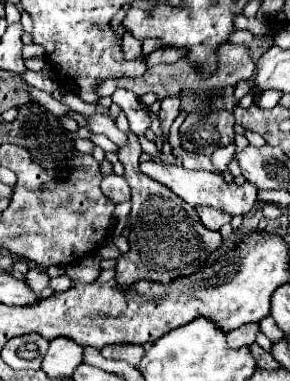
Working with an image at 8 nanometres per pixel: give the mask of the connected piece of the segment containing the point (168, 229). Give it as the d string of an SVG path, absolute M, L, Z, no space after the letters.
M133 132L127 134L125 146L117 150L121 164L125 166L125 180L131 186L131 228L125 232L131 250L117 258L115 280L127 288L139 278L149 278L153 282L171 282L173 278L193 274L205 258L221 246L221 234L207 230L193 206L183 202L163 184L151 180L139 170L141 144Z

